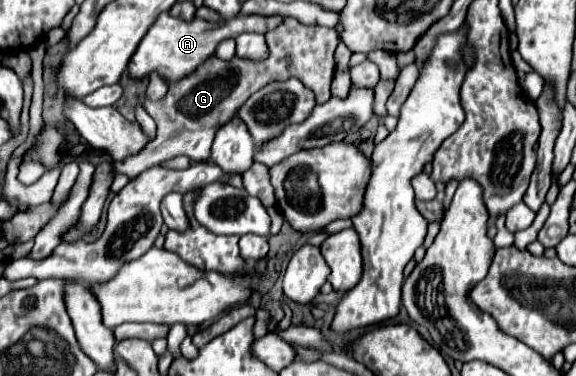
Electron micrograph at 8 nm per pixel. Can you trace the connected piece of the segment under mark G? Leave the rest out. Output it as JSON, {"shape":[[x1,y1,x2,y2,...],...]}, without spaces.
{"shape":[[284,17,284,21,266,33,266,43,270,55,266,61,246,61,234,57,230,63,222,63,218,57,204,63,194,75,186,75,178,81,162,79,168,85,168,93,158,99,150,101,146,91,140,95,142,107,156,119,158,135,146,147,146,151,124,159,122,163,112,163,112,173,124,173,130,179,144,171,146,167,158,165,168,161,176,155,188,155,192,161,210,161,210,143,214,139,214,131,222,127,224,121,234,117,246,99,256,93,258,89,266,87,272,81,286,81,290,77,300,79,308,89,314,91,318,103,326,103,330,95,330,83,334,77,334,51,338,47,338,31,330,27,308,27,302,25,294,17]]}

